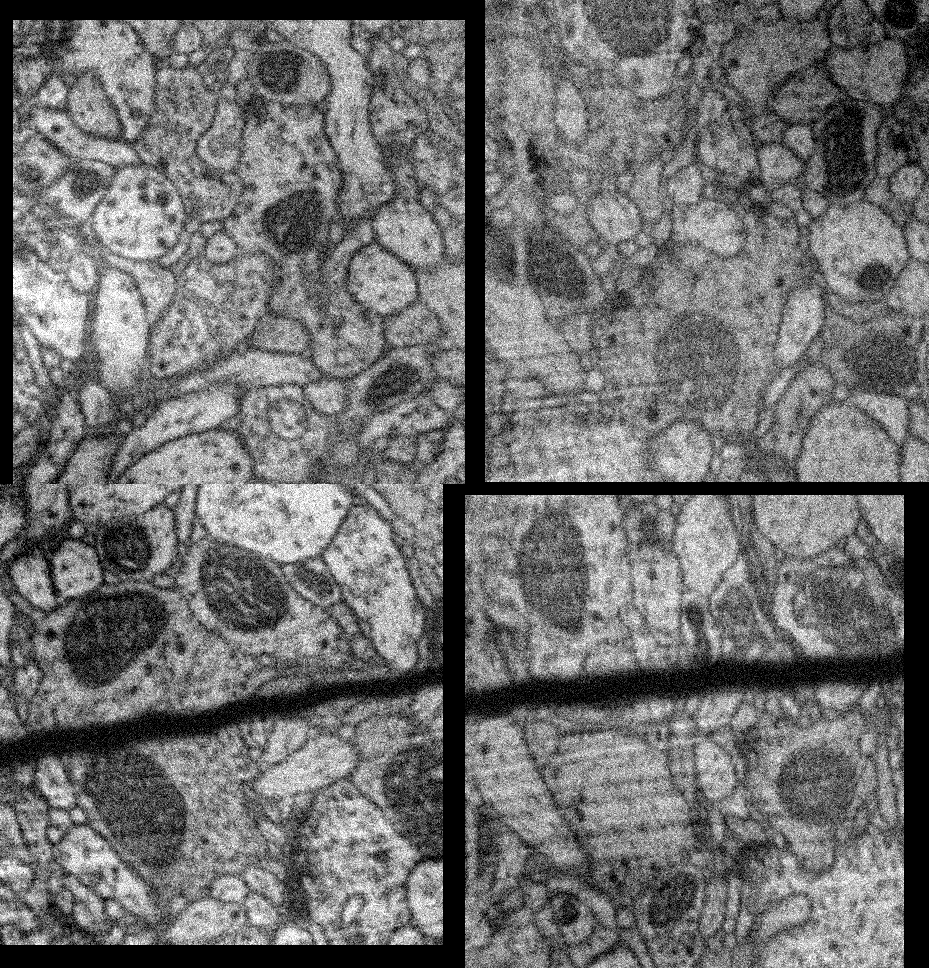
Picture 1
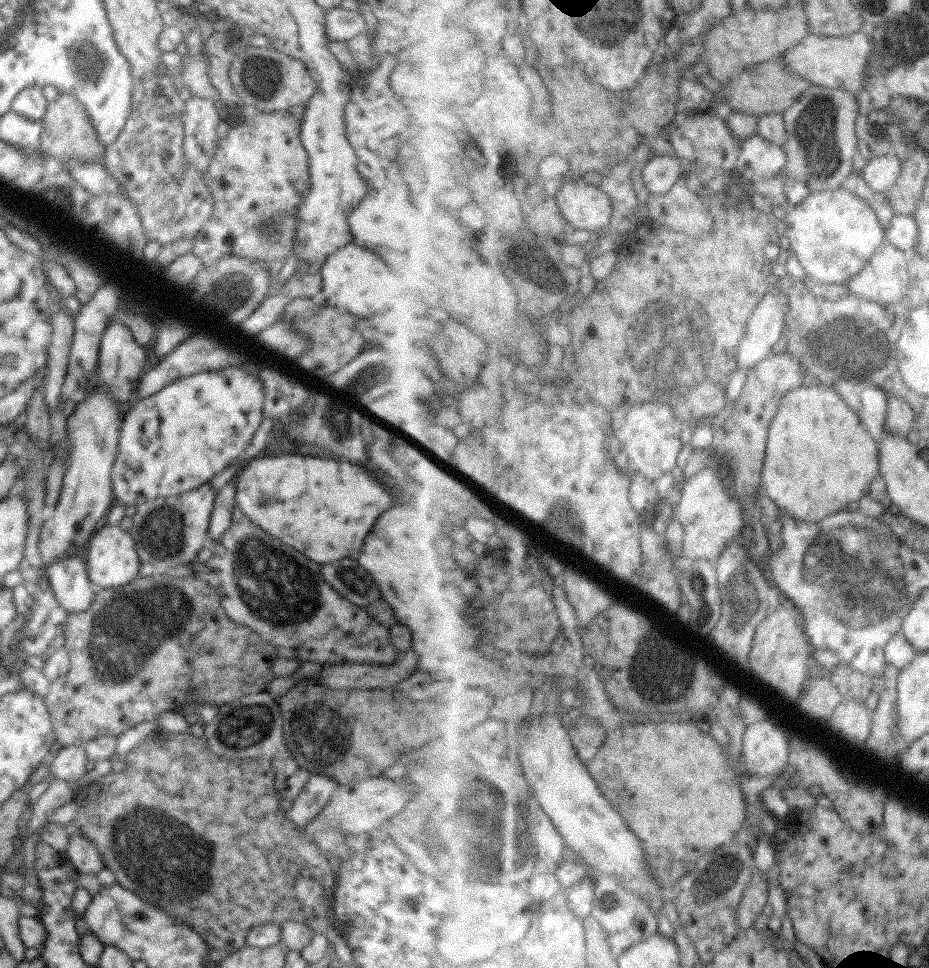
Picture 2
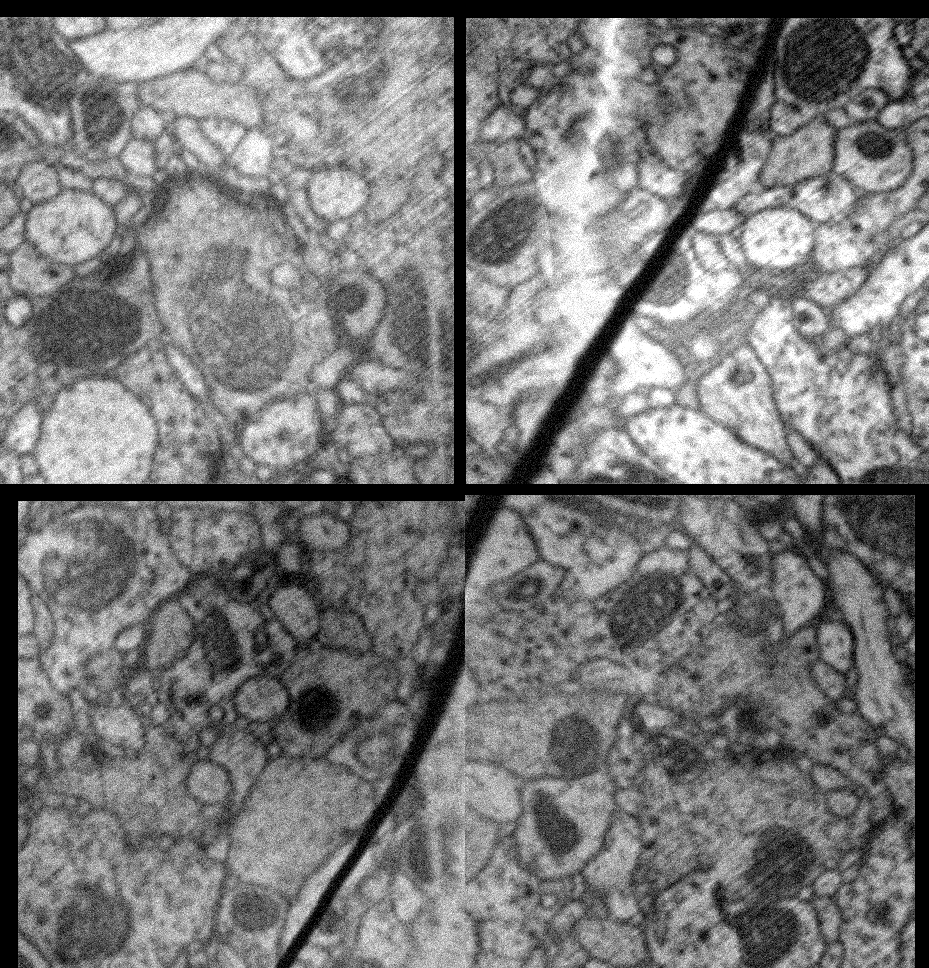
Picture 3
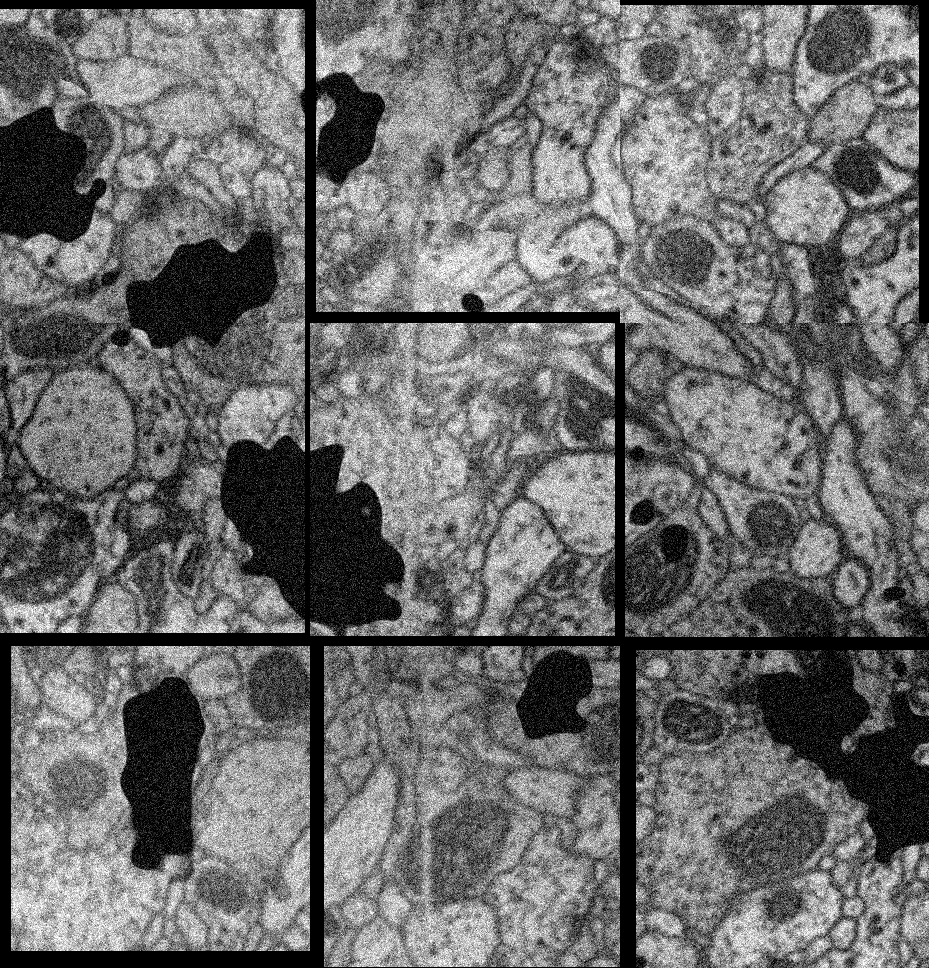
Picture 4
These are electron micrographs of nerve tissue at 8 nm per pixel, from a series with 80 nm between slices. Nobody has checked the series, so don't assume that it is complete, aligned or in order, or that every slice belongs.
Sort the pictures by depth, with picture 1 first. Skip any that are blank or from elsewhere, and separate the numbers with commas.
1, 2, 4, 3

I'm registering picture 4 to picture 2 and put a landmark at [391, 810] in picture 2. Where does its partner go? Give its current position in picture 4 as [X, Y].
[543, 803]

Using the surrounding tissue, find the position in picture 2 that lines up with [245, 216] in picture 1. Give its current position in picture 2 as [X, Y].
[214, 230]

